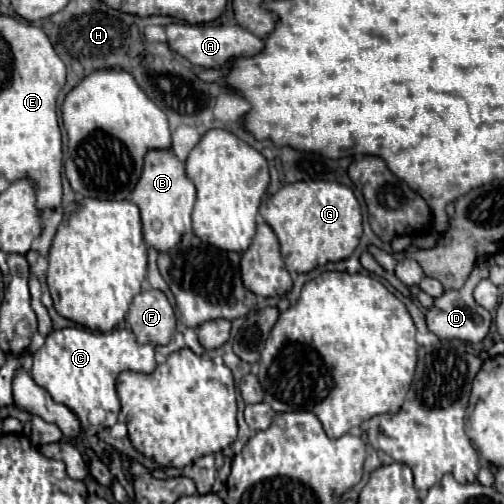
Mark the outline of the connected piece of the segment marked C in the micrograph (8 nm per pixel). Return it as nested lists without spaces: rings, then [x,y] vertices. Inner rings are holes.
[[[67,327],[55,329],[43,343],[41,349],[33,353],[33,379],[41,385],[55,403],[67,405],[81,421],[85,433],[97,435],[105,427],[113,427],[117,423],[121,405],[115,393],[115,381],[123,371],[137,373],[153,373],[157,367],[155,347],[139,345],[135,335],[129,329],[115,329],[109,333],[93,333],[87,329]],[[99,409],[99,423],[89,421],[89,415]]]

